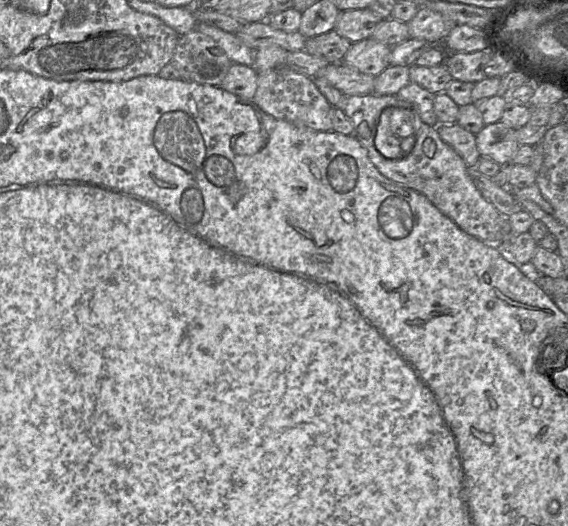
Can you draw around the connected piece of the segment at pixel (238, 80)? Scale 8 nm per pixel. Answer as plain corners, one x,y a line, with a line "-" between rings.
232,63
219,86
244,100
252,100
258,87
258,74
253,66

